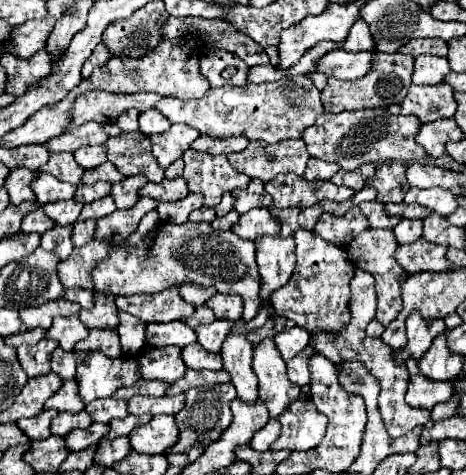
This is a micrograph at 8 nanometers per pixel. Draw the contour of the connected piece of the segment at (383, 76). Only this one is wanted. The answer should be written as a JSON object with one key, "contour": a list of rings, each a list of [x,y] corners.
{"contour":[[[376,53],[372,71],[356,81],[342,81],[328,77],[326,87],[322,89],[322,105],[330,113],[340,111],[356,111],[356,109],[368,109],[368,107],[390,107],[394,103],[402,103],[404,95],[410,87],[414,69],[414,59],[410,55],[402,53]]]}

